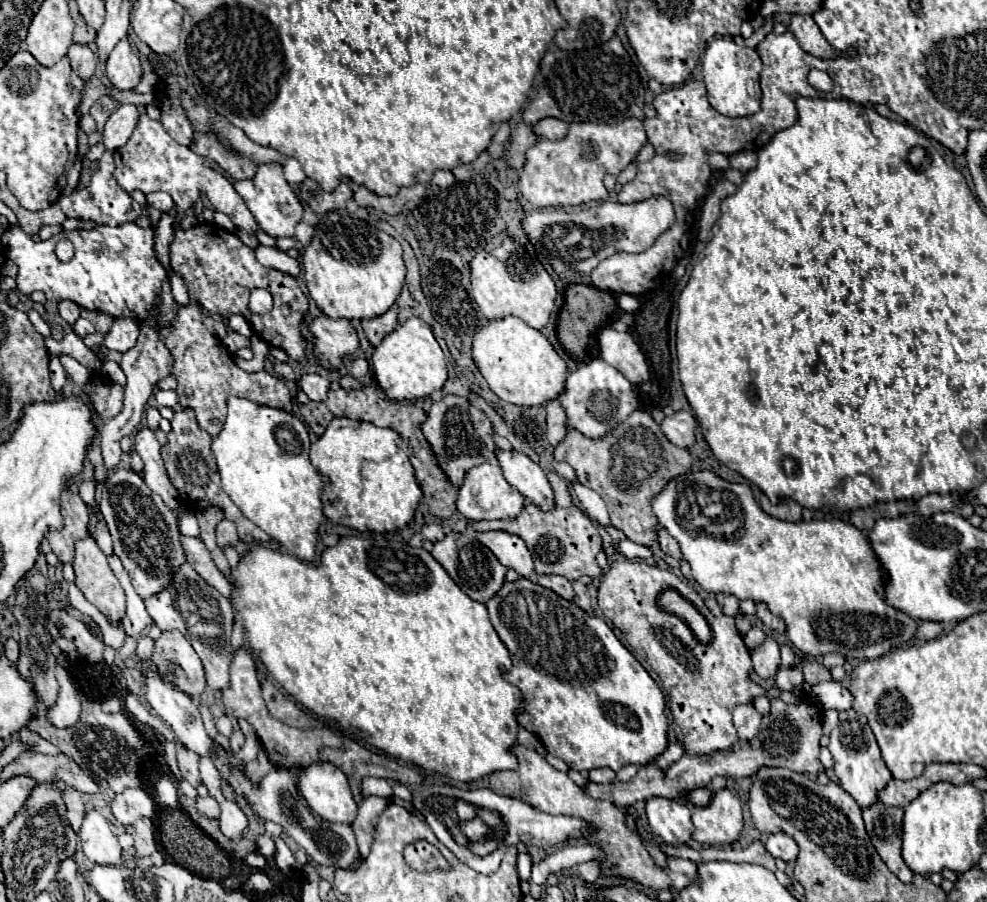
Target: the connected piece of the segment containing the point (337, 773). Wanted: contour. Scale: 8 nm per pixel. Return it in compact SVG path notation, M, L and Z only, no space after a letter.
M328 761L312 763L298 775L298 789L308 807L330 823L352 823L358 805L342 769Z

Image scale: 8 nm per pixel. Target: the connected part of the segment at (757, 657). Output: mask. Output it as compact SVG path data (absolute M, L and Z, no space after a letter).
M774 633L766 635L766 641L752 651L752 663L754 671L760 677L774 677L780 667L780 645L774 637Z

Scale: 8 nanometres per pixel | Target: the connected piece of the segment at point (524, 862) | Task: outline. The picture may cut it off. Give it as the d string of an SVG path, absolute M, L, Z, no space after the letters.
M518 855L518 875L522 881L530 881L530 867L532 867L532 859L530 855Z

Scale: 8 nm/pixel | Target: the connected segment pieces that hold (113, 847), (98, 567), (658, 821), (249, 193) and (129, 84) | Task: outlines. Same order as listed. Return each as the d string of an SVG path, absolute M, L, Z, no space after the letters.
M98 811L86 813L78 837L82 841L84 855L90 861L98 865L118 865L120 863L122 849L118 845L118 839L114 837L110 823Z
M92 537L76 543L74 573L76 587L90 603L94 603L112 621L120 621L124 617L124 591L108 567L106 555Z
M652 797L646 801L646 815L650 831L670 845L684 845L692 835L690 809L666 797Z
M278 163L260 165L254 179L236 181L234 189L244 199L246 207L250 209L250 213L254 215L254 219L260 225L262 231L266 231L274 239L278 239L278 237L294 237L294 227L302 221L304 207L302 207L298 195L294 193L294 189L284 179L282 167Z
M122 39L106 61L106 77L116 89L134 89L142 79L138 53L128 39Z

